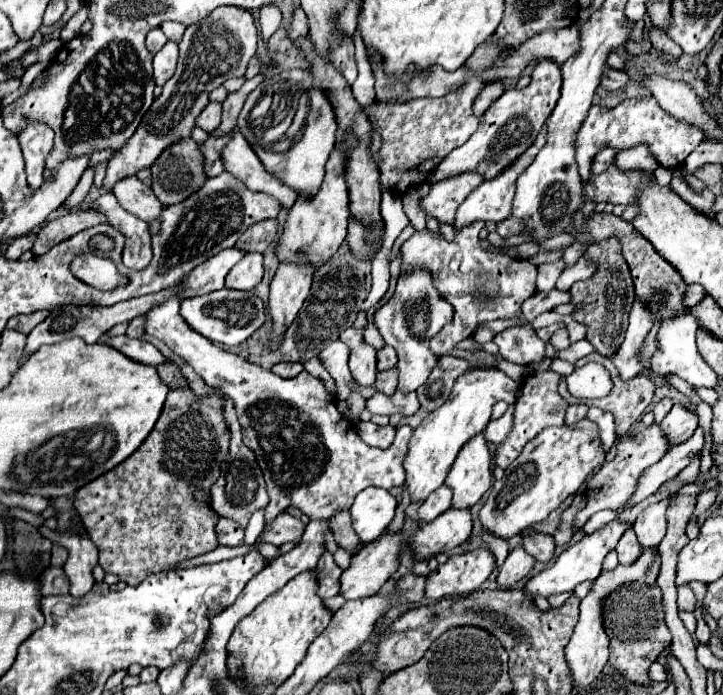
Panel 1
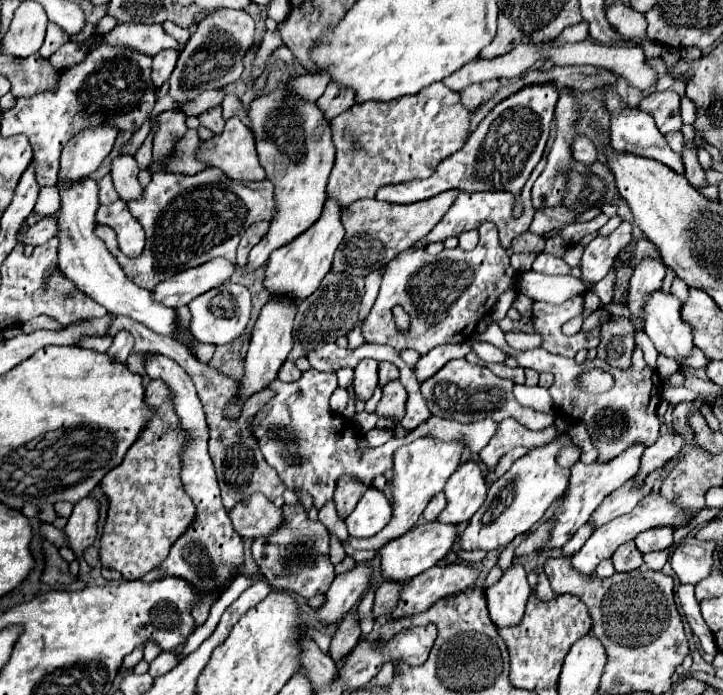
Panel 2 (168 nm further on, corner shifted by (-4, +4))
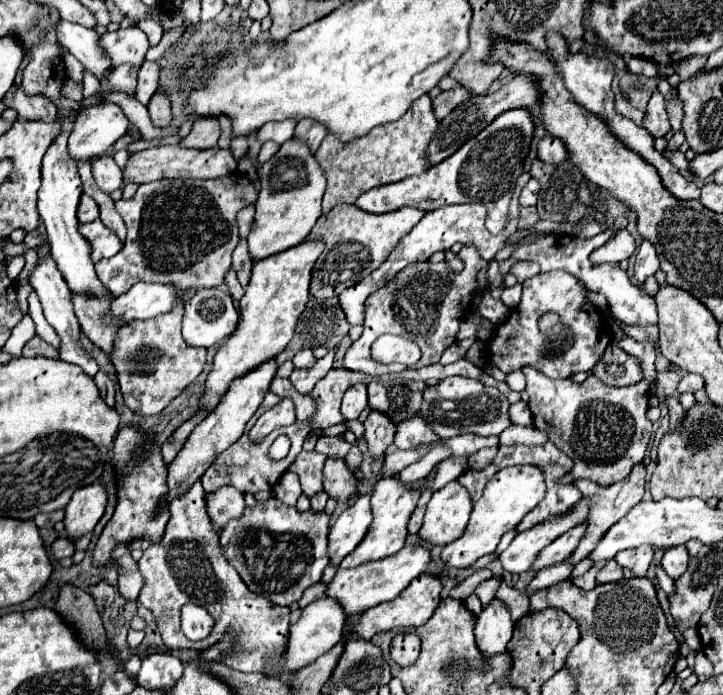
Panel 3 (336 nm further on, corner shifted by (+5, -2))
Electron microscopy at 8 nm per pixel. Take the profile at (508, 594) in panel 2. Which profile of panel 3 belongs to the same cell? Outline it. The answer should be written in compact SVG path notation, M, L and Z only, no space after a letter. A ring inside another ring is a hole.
M493 599L487 607L483 607L475 625L475 639L483 655L489 657L503 653L513 635L513 625L509 607L503 601Z

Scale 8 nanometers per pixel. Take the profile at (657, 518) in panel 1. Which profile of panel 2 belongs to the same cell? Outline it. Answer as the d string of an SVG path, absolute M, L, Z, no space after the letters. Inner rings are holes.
M658 527L658 529L650 529L640 533L634 543L638 547L640 553L652 553L652 551L662 551L672 547L672 533L674 529L670 527Z

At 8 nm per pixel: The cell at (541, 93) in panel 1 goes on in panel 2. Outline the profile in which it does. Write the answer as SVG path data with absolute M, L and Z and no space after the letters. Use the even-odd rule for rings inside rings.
M554 85L524 87L510 99L500 101L492 109L488 119L484 119L478 125L478 129L468 137L464 147L452 153L450 157L446 157L428 179L384 185L380 187L380 191L376 191L376 199L386 203L416 203L416 201L430 199L448 189L458 189L466 193L508 191L516 197L514 215L520 217L522 203L518 197L532 169L542 159L542 151L550 133L550 123L554 119L556 101L558 101L558 91Z

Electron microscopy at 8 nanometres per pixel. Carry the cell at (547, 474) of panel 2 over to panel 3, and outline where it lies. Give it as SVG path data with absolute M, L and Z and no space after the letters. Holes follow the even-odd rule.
M519 465L519 467L505 467L501 469L485 487L483 497L473 505L471 511L471 519L465 527L465 533L455 539L453 543L443 547L441 559L445 565L449 567L469 567L473 565L479 557L489 555L497 549L501 537L507 531L513 531L521 519L539 505L539 501L545 497L547 487L545 487L545 479L543 479L543 471L535 465Z

